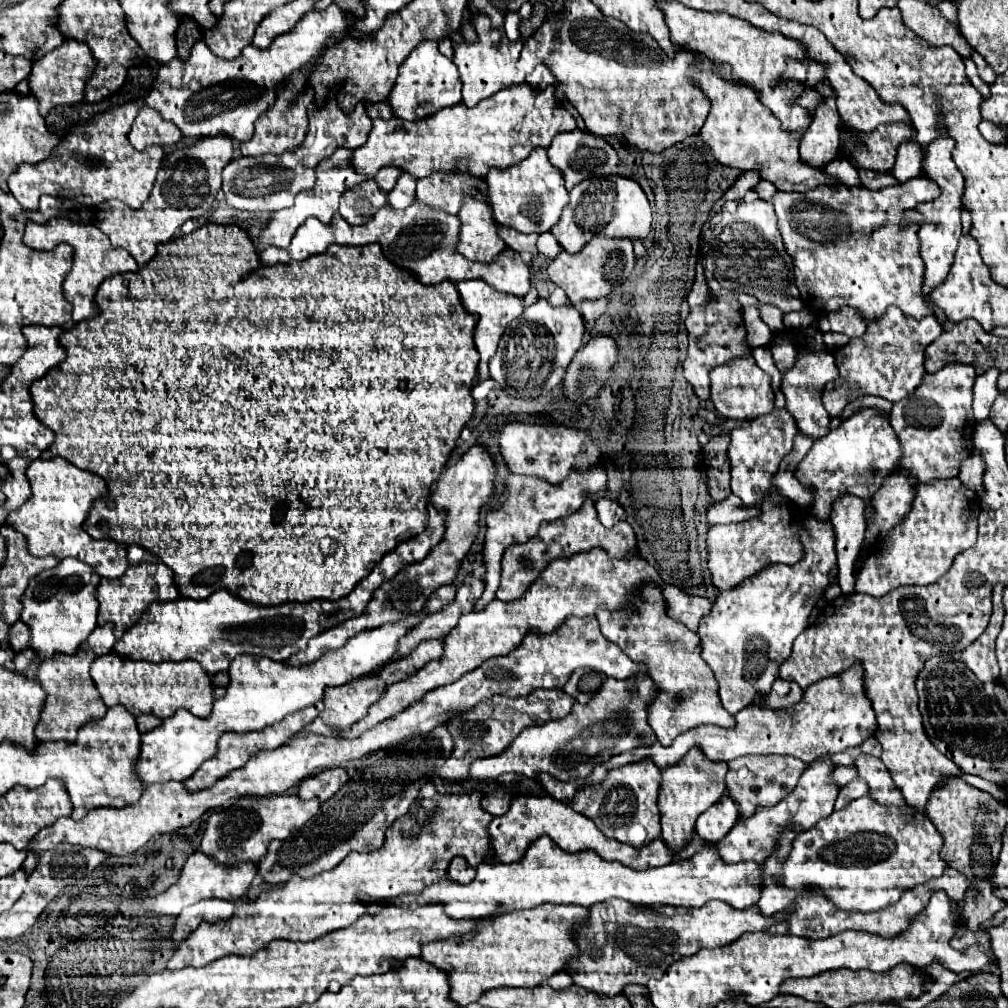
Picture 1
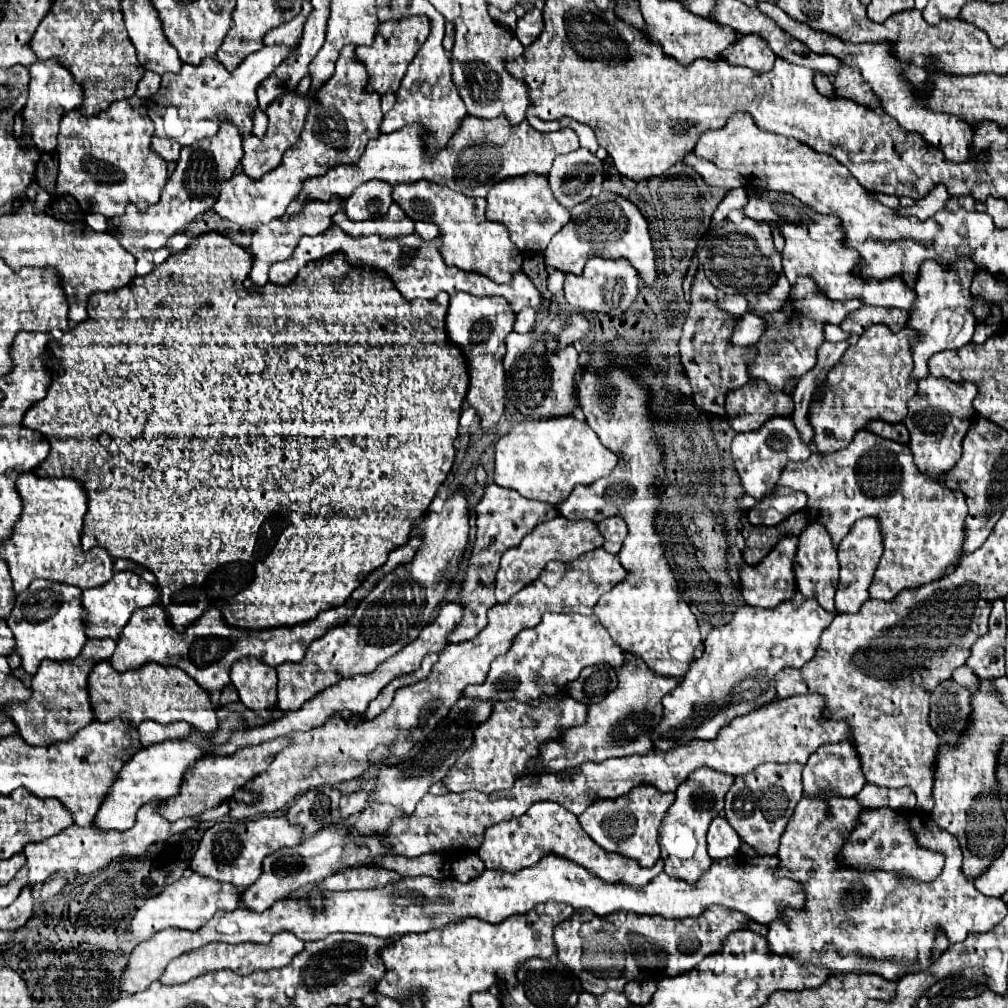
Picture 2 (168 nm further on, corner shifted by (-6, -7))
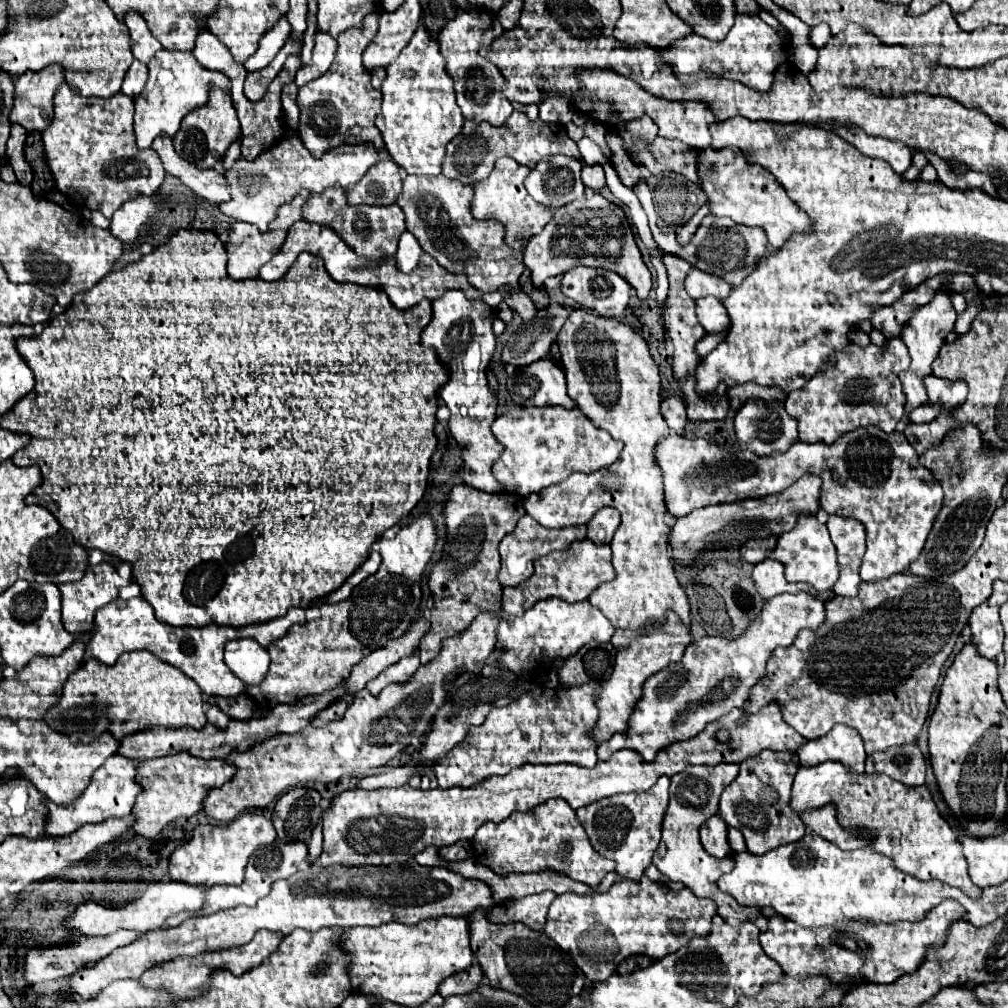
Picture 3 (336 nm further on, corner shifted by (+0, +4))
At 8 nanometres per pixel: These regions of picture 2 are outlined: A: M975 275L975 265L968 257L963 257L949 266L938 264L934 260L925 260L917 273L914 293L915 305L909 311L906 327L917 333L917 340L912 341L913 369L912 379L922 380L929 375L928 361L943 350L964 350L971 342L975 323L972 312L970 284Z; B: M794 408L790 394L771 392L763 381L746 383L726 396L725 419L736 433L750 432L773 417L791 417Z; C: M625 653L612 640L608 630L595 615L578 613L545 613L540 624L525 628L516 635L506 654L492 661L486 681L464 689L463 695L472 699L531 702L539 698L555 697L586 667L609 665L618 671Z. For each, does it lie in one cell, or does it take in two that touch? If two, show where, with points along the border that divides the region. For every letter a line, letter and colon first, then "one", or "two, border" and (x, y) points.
A: one
B: one
C: one

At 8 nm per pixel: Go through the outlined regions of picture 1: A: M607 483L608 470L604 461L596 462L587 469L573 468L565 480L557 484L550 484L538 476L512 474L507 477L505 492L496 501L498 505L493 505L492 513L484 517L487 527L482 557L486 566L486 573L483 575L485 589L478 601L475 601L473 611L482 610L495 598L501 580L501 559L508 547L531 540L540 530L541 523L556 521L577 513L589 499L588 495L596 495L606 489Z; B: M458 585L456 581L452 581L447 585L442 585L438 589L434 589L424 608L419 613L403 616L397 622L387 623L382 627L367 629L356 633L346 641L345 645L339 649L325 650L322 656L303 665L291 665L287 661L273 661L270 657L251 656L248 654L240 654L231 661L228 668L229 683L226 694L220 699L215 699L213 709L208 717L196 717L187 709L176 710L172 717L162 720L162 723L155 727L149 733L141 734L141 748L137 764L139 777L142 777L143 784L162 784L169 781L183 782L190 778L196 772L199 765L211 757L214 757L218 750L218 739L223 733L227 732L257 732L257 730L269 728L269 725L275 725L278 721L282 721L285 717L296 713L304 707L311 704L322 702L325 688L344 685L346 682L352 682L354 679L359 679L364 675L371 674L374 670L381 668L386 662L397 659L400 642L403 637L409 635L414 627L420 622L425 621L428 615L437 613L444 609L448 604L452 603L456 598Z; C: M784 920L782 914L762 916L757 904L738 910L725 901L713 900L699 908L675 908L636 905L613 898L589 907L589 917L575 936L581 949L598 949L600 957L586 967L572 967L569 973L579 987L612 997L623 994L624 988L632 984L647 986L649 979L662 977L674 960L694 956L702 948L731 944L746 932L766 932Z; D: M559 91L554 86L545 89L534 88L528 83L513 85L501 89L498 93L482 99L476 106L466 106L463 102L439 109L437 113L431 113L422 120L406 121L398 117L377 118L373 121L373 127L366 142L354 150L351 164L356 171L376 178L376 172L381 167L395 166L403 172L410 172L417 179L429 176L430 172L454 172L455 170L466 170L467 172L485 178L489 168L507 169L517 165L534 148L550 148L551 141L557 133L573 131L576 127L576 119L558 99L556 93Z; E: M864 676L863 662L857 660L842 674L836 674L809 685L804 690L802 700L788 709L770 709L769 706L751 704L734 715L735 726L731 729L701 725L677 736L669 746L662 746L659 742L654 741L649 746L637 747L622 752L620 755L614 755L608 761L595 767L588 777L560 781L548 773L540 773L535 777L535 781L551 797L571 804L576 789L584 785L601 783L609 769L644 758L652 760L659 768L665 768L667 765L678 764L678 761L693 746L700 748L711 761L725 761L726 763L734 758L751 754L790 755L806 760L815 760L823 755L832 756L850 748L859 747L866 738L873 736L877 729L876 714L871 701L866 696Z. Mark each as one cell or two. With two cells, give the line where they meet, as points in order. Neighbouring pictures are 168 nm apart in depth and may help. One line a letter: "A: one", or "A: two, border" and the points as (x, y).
A: one
B: one
C: one
D: one
E: one

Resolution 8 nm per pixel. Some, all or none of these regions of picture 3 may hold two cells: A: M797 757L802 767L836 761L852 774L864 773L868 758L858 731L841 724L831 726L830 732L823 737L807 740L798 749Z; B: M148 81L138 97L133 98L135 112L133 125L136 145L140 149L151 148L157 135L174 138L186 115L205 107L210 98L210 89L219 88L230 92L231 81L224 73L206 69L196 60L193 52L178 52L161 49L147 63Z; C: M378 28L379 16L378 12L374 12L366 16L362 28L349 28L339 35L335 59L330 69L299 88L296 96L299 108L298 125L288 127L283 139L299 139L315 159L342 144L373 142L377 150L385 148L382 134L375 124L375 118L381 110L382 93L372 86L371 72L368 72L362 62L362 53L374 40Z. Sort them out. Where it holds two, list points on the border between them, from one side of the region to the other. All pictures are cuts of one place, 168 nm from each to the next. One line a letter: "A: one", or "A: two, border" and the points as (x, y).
A: one
B: one
C: one

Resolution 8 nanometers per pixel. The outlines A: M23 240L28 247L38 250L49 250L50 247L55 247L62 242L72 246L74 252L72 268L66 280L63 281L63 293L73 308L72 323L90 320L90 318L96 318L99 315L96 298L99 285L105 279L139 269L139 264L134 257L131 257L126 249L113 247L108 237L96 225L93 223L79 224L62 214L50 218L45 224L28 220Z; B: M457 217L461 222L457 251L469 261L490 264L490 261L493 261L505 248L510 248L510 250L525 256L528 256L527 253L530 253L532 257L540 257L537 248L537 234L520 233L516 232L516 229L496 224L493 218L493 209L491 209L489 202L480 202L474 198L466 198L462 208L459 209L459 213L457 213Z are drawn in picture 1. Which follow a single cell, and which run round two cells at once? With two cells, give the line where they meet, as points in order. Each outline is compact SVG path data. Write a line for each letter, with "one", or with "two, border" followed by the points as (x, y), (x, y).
A: one
B: two, border (497, 224), (496, 233), (505, 242), (507, 247)

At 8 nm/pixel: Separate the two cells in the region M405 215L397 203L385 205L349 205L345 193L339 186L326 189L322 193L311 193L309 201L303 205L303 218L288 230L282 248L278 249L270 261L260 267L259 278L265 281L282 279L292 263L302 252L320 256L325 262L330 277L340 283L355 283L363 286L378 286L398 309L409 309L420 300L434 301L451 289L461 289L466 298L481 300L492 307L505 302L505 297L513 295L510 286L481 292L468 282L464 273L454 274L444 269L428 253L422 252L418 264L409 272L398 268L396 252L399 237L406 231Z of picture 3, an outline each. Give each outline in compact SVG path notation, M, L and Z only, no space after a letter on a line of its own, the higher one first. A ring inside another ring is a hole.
M339 186L326 189L322 193L311 193L309 201L303 205L303 218L318 225L327 225L338 233L354 249L355 253L381 260L395 255L398 249L399 237L407 230L405 215L397 203L385 205L349 205L345 193Z
M304 218L301 221L294 223L288 230L286 240L283 241L282 248L278 249L270 261L267 261L260 267L259 278L265 281L276 281L282 279L284 274L290 269L292 263L298 258L302 252L313 253L320 256L325 262L326 269L330 277L340 283L355 283L363 286L378 286L384 289L384 292L390 298L392 305L398 309L409 309L410 307L420 303L420 300L428 299L434 301L442 297L444 292L449 292L451 289L461 289L466 294L466 298L471 300L481 300L492 307L496 307L505 302L505 297L513 295L515 289L510 286L501 287L500 289L490 290L489 292L481 292L474 285L468 282L468 276L464 273L454 274L444 269L434 260L428 253L422 252L418 264L409 272L404 272L398 268L396 255L388 256L381 260L371 260L355 253L354 249L347 245L334 229L327 225L318 225L306 221Z

